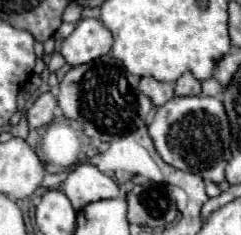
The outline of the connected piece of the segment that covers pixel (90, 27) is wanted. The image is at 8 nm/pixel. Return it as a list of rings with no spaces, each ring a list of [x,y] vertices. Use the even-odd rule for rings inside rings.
[[[83,18],[77,22],[73,34],[63,40],[61,54],[71,66],[79,66],[105,56],[111,50],[111,44],[113,36],[99,20]]]

